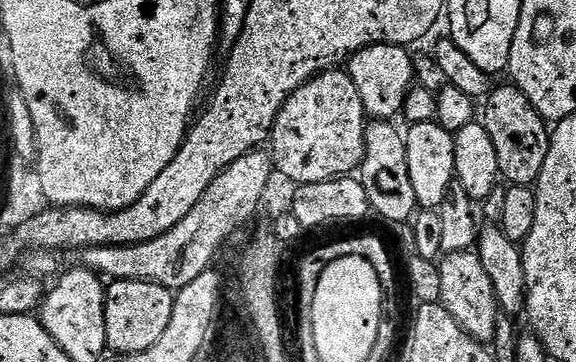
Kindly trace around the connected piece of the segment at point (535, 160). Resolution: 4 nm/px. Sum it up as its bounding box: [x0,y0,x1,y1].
[481,84,551,187]

